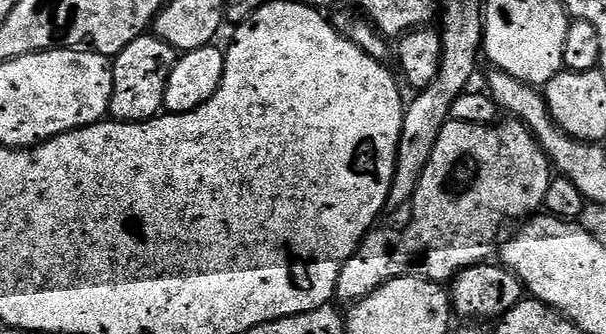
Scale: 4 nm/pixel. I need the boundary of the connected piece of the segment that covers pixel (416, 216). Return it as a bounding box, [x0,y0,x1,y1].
[336,119,553,303]

